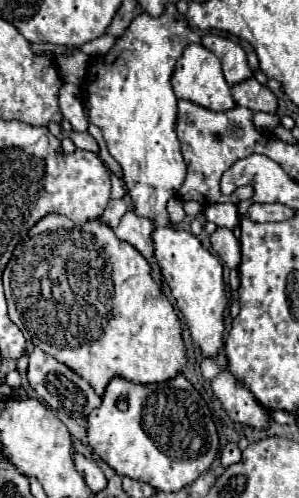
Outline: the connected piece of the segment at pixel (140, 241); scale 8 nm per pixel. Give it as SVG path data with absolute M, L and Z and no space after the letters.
M127 212L127 214L121 218L119 226L115 228L115 234L117 234L121 240L133 244L133 246L143 254L143 258L151 264L151 276L153 276L153 280L157 282L159 288L163 288L161 268L159 268L157 258L155 258L155 252L153 252L153 238L151 238L153 230L155 230L155 226L153 226L151 220L139 218L139 216L135 216L133 212Z

